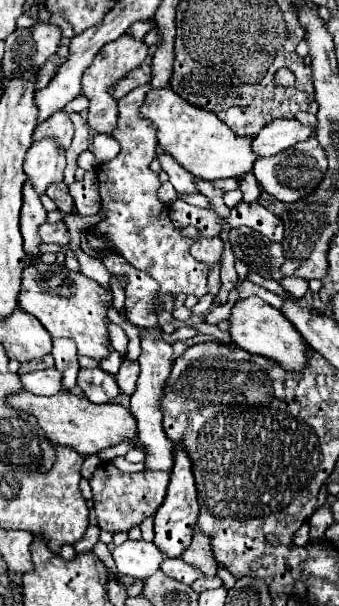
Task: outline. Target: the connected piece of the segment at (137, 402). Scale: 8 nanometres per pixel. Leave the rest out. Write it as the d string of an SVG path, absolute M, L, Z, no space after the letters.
M156 325L152 329L144 329L144 333L140 333L140 345L142 345L142 353L138 357L138 363L140 363L142 371L140 371L140 377L138 377L136 391L130 399L130 411L138 421L138 439L142 443L142 449L148 453L146 469L170 471L172 461L174 461L172 441L164 435L160 401L162 401L162 393L164 393L164 381L168 379L170 369L172 369L172 345L162 339L160 325Z

